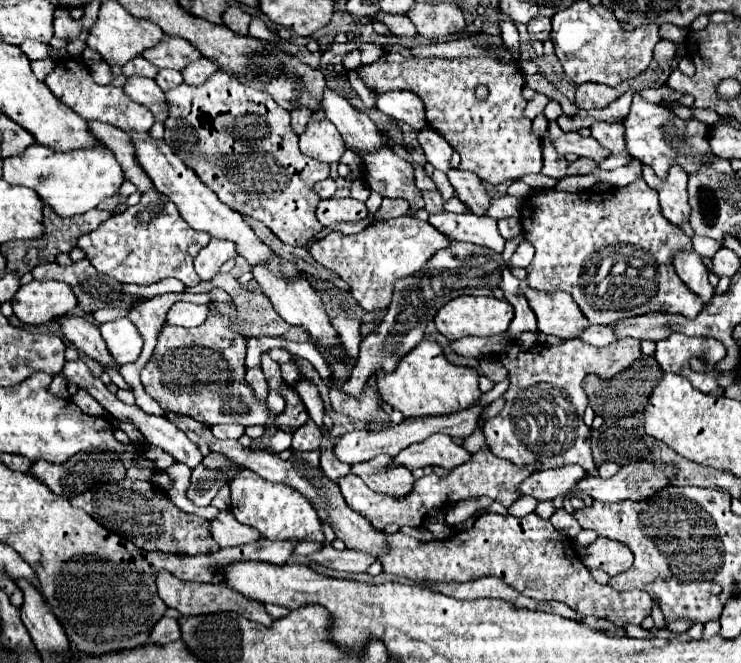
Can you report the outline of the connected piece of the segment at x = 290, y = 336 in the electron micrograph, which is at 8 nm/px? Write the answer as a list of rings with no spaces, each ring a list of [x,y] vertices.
[[[292,326],[290,331],[288,331],[284,338],[289,341],[294,342],[312,342],[308,333],[306,333],[301,327]]]

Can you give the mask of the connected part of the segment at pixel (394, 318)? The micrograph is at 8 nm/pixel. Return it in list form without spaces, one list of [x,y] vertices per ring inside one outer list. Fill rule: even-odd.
[[[452,241],[446,249],[436,251],[418,273],[408,275],[404,279],[398,279],[394,283],[390,307],[386,309],[382,323],[368,337],[362,339],[360,353],[358,353],[354,369],[352,369],[352,375],[344,385],[340,385],[340,391],[358,399],[366,387],[366,381],[376,371],[380,371],[380,369],[394,371],[398,367],[400,359],[406,357],[424,339],[426,321],[432,321],[444,303],[448,303],[450,299],[456,299],[460,295],[490,295],[494,285],[498,285],[504,291],[504,297],[514,307],[514,319],[508,327],[508,335],[516,339],[524,331],[536,333],[538,331],[536,329],[536,315],[528,307],[526,297],[520,295],[520,291],[518,291],[520,279],[516,279],[510,273],[502,255],[496,255],[496,251],[488,251],[486,247],[480,247],[474,243]]]

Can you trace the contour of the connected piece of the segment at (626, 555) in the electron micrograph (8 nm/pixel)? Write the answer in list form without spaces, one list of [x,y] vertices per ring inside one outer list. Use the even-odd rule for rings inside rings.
[[[596,539],[582,557],[582,563],[588,569],[602,569],[610,577],[626,571],[632,567],[634,555],[624,543],[612,543],[608,539]]]

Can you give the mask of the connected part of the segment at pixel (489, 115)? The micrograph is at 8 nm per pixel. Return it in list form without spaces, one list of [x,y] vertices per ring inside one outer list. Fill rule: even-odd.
[[[386,53],[378,61],[358,67],[356,73],[364,81],[364,85],[374,93],[386,93],[398,89],[416,93],[426,105],[426,119],[430,127],[436,129],[440,135],[444,135],[444,139],[460,155],[458,169],[472,171],[490,185],[514,181],[522,175],[538,173],[542,169],[542,143],[532,133],[532,121],[524,115],[526,107],[526,99],[522,97],[524,77],[516,65],[500,63],[494,55],[482,55],[470,59],[440,59],[440,57],[420,59],[420,57],[404,57],[400,53]],[[480,83],[488,85],[490,89],[490,95],[484,101],[474,97],[474,87]]]

